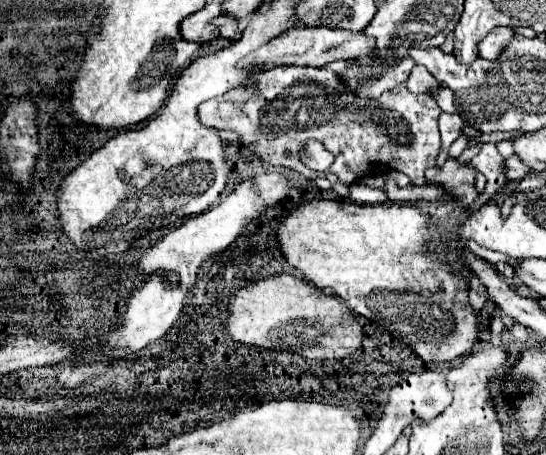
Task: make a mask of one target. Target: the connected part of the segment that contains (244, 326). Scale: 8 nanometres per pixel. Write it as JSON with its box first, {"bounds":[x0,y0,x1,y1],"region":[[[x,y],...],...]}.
{"bounds":[227,273,363,359],"region":[[[287,273],[253,281],[233,293],[227,309],[227,331],[239,343],[297,353],[307,359],[341,359],[363,343],[361,325],[347,303]]]}

